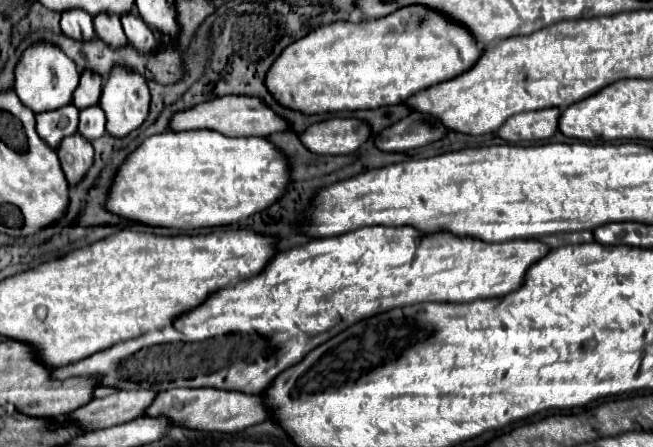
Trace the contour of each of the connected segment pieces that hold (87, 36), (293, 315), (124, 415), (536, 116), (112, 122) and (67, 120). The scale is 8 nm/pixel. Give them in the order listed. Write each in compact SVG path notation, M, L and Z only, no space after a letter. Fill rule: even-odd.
M64 11L60 27L64 35L76 41L92 41L96 39L96 31L92 27L92 17L84 11Z
M408 225L360 227L338 237L314 239L306 245L280 251L258 277L234 283L210 295L206 303L202 303L188 315L182 315L170 329L150 331L148 335L118 343L108 351L90 355L84 361L60 367L56 369L54 377L68 379L74 375L98 373L102 375L102 385L118 385L122 389L140 385L158 391L168 391L172 387L218 387L244 393L260 393L266 391L272 379L276 379L282 371L300 363L314 347L336 337L352 323L394 307L414 305L422 301L468 303L476 299L504 297L520 289L524 285L528 267L532 267L532 263L538 263L548 253L550 247L534 239L486 243L474 237L458 237L448 231L422 235L418 231L412 231L412 227Z
M144 389L116 391L108 397L92 399L88 405L76 409L68 417L80 421L80 425L86 431L112 427L140 417L150 407L150 403L154 403L156 395L158 391L144 391Z
M554 107L518 113L498 129L498 137L510 143L542 141L558 131L558 119L560 119L560 109Z
M122 67L112 69L102 89L100 107L106 113L106 133L114 139L124 139L148 117L150 93L146 81Z
M74 105L40 113L36 115L36 131L48 143L48 147L56 149L62 139L76 133L78 127L78 109Z

